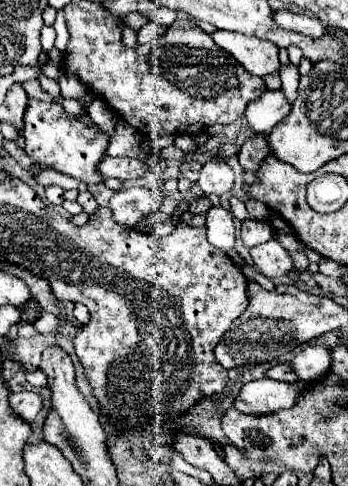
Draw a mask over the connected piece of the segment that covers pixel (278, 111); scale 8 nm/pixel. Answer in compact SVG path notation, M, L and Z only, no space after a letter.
M264 91L258 99L250 101L246 107L246 119L254 133L268 135L274 125L278 125L290 113L290 103L282 91Z

